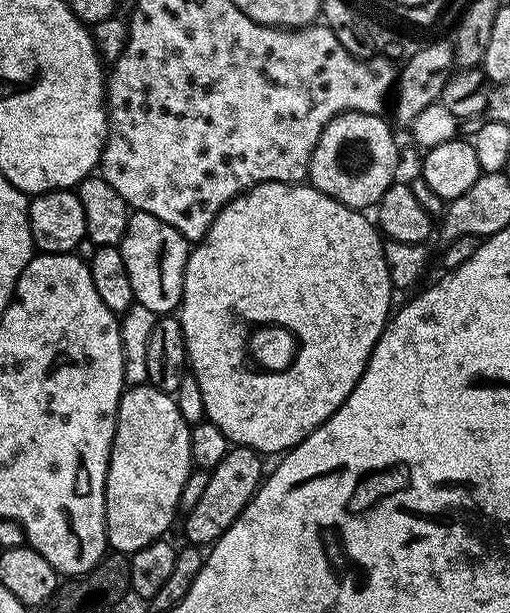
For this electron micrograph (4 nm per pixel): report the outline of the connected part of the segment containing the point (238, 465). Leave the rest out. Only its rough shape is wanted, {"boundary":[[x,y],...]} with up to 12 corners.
{"boundary":[[228,448],[186,510],[190,544],[210,547],[263,483],[264,458]]}

